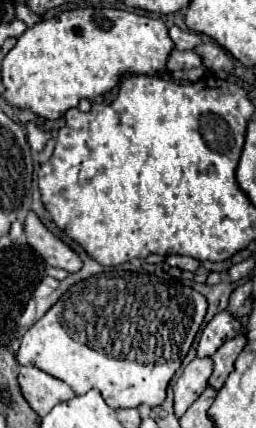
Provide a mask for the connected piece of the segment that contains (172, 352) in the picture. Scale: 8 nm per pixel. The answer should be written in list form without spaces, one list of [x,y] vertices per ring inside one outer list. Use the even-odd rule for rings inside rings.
[[[106,270],[70,286],[62,298],[24,334],[16,360],[22,366],[36,366],[42,372],[64,380],[76,394],[96,388],[104,402],[116,410],[140,404],[158,406],[166,398],[166,388],[174,372],[188,354],[194,336],[206,314],[206,298],[190,286],[174,280],[162,282],[148,272]]]

